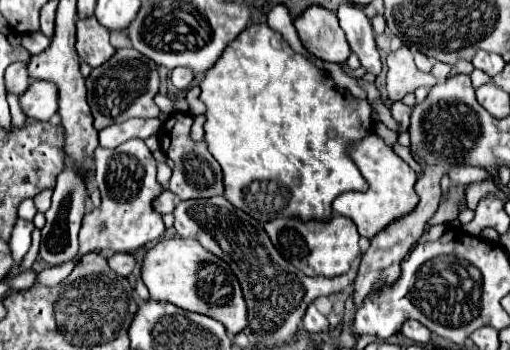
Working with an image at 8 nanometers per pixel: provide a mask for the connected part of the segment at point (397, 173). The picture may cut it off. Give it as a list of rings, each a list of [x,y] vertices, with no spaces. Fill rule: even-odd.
[[[369,133],[367,137],[359,139],[349,149],[349,157],[353,159],[353,163],[359,167],[361,175],[369,183],[369,189],[365,193],[343,193],[343,195],[339,195],[333,201],[333,211],[353,219],[353,223],[359,227],[359,235],[371,239],[379,231],[383,231],[391,221],[409,213],[417,205],[419,197],[413,189],[417,175],[401,157],[397,157],[393,153],[393,149],[377,133]]]

